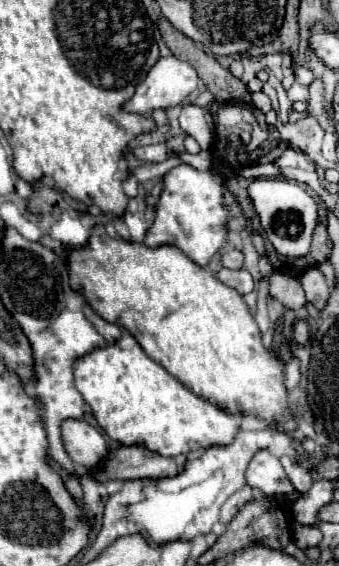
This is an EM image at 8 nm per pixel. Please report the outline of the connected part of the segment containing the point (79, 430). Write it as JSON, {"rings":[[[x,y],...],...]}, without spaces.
{"rings":[[[67,418],[61,422],[61,438],[63,446],[73,462],[79,462],[83,468],[93,468],[105,452],[109,452],[103,434],[89,426],[85,420]]]}

